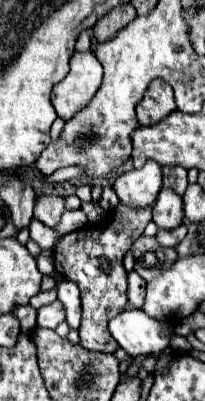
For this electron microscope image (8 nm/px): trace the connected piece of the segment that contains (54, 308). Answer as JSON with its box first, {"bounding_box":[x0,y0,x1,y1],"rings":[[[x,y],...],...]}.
{"bounding_box":[38,301,64,329],"rings":[[[54,301],[52,305],[38,309],[38,327],[56,329],[64,321],[64,309],[60,301]]]}

